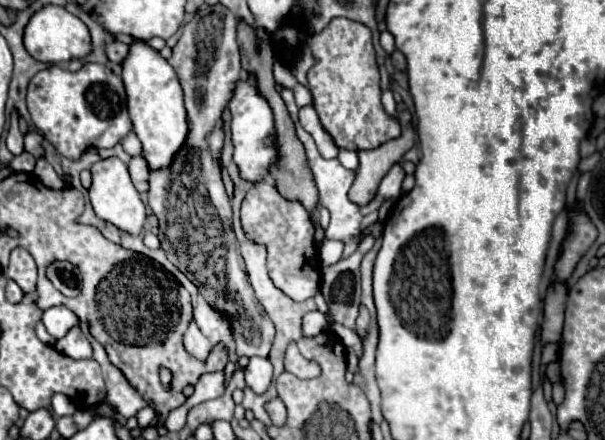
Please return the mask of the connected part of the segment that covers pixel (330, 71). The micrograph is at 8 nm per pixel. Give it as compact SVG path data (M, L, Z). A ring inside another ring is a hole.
M335 17L321 33L311 35L307 45L317 61L307 73L313 107L323 129L333 137L335 145L339 149L363 151L375 149L385 141L399 137L399 121L385 115L381 107L379 69L375 63L371 31L357 21Z

